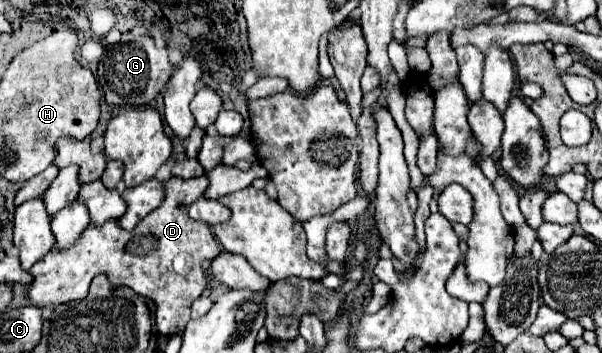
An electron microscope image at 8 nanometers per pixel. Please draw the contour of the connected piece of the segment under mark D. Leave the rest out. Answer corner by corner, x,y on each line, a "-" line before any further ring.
206,175
192,177
192,179
180,179
180,177
168,179
164,183
164,189
166,189
164,203
158,209
154,209
148,217
144,217
132,231
124,231
116,219
110,219
108,223
104,223
100,227
92,227
92,223
90,223
84,229
84,233
80,235
80,239
76,239
76,243
72,247
68,247
68,251
60,251
58,247
54,247
38,263
32,265
30,275
34,277
34,281
28,291
30,301
34,305
44,305
44,303
60,305
60,303
84,299
88,295
90,281
96,275
104,273
104,275
108,275
112,285
116,285
116,287
126,285
126,287
134,289
138,295
150,297
156,303
156,327
158,327
160,335
164,335
164,337
166,335
182,335
186,323
190,321
190,305
194,299
198,299
202,295
202,291
206,289
206,283
208,283
206,273
202,269
202,261
212,259
220,253
220,247
212,235
212,227
188,217
190,203
194,199
202,197
206,187
208,187

